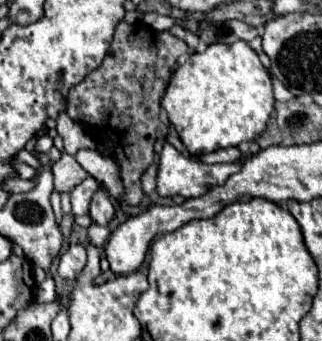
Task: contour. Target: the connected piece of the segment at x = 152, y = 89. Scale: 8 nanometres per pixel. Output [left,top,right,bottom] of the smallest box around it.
[66,21,188,207]

